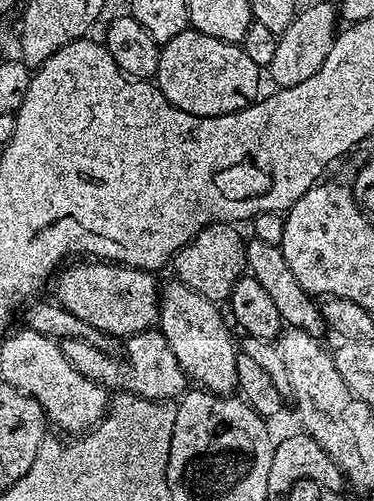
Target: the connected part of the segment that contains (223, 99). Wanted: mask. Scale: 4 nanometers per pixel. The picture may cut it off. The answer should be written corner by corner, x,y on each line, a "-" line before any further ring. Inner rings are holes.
188,29
170,42
164,43
159,56
159,68
155,85
162,96
175,108
191,112
200,118
214,118
224,114
234,114
258,101
261,90
262,67
251,61
251,56
235,42
224,42
215,36
207,36
195,29

